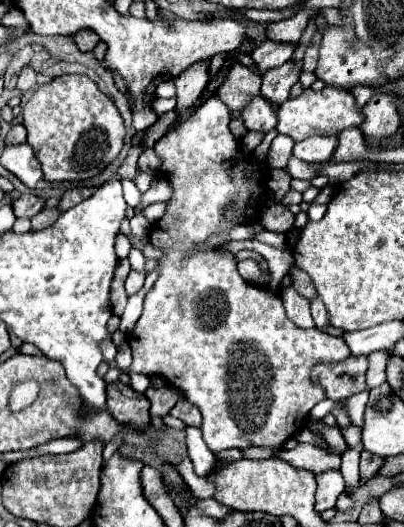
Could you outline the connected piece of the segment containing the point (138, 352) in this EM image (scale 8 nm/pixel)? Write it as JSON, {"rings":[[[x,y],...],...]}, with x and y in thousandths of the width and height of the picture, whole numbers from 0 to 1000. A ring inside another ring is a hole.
{"rings":[[[517,186],[448,243],[403,258],[384,273],[384,288],[403,300],[399,330],[413,334],[433,368],[413,383],[413,406],[379,425],[384,433],[369,444],[374,463],[413,474],[413,486],[394,493],[399,524],[359,558],[354,596],[329,630],[314,634],[329,668],[324,702],[359,713],[403,713],[433,736],[453,740],[458,755],[483,767],[502,789],[498,820],[522,858],[537,861],[562,850],[606,854],[611,846],[696,850],[740,808],[755,808],[770,774],[804,755],[804,744],[765,717],[770,698],[785,687],[854,683],[869,668],[834,638],[814,638],[785,622],[735,622],[710,603],[686,558],[666,546],[636,546],[592,524],[577,482],[552,486],[537,474],[483,478],[522,444],[577,433],[552,414],[552,398],[567,387],[582,387],[597,402],[597,421],[611,421],[631,406],[626,387],[656,368],[656,334],[621,334],[621,345],[601,334],[606,323],[631,326],[646,311],[611,304],[597,288],[592,269],[567,247],[562,201],[542,186]],[[572,323],[582,323],[582,338],[567,334]]]}

